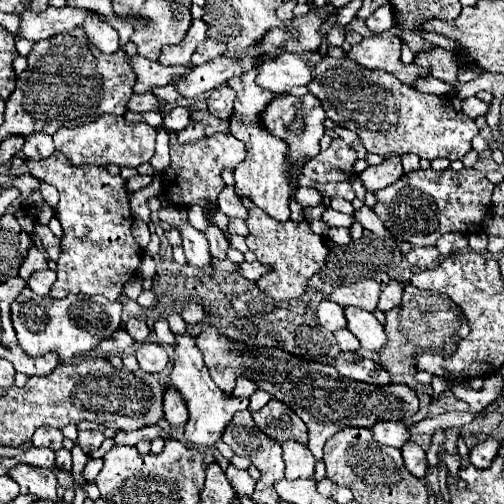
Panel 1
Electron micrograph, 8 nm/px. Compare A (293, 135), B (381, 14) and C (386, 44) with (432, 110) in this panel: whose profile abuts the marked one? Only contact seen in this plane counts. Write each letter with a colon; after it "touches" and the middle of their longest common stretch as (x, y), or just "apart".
A: touches (321, 104)
B: apart
C: touches (380, 68)

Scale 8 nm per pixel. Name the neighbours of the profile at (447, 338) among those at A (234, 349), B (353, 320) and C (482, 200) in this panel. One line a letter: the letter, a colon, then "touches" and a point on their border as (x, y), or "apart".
A: touches (402, 383)
B: touches (385, 342)
C: apart

